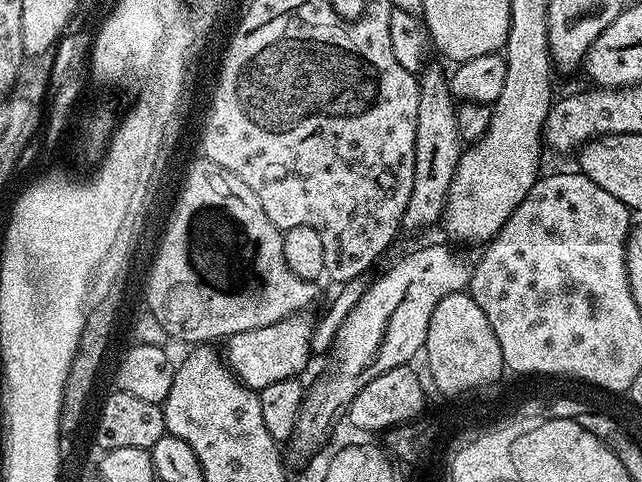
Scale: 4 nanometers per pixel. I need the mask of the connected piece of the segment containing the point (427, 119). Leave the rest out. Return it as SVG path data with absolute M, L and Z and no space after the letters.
M425 67L419 73L420 101L418 102L418 126L414 138L414 190L410 202L406 202L406 214L402 214L401 229L405 233L428 228L441 223L448 201L450 182L460 161L462 141L458 134L456 104L450 80L436 68Z

